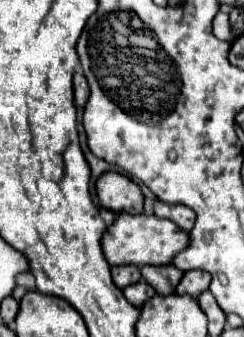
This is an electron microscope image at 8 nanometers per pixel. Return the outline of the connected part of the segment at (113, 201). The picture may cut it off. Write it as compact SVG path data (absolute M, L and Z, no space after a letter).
M104 173L96 181L96 193L100 205L114 213L142 213L142 191L140 187L130 181L126 175L120 173Z

